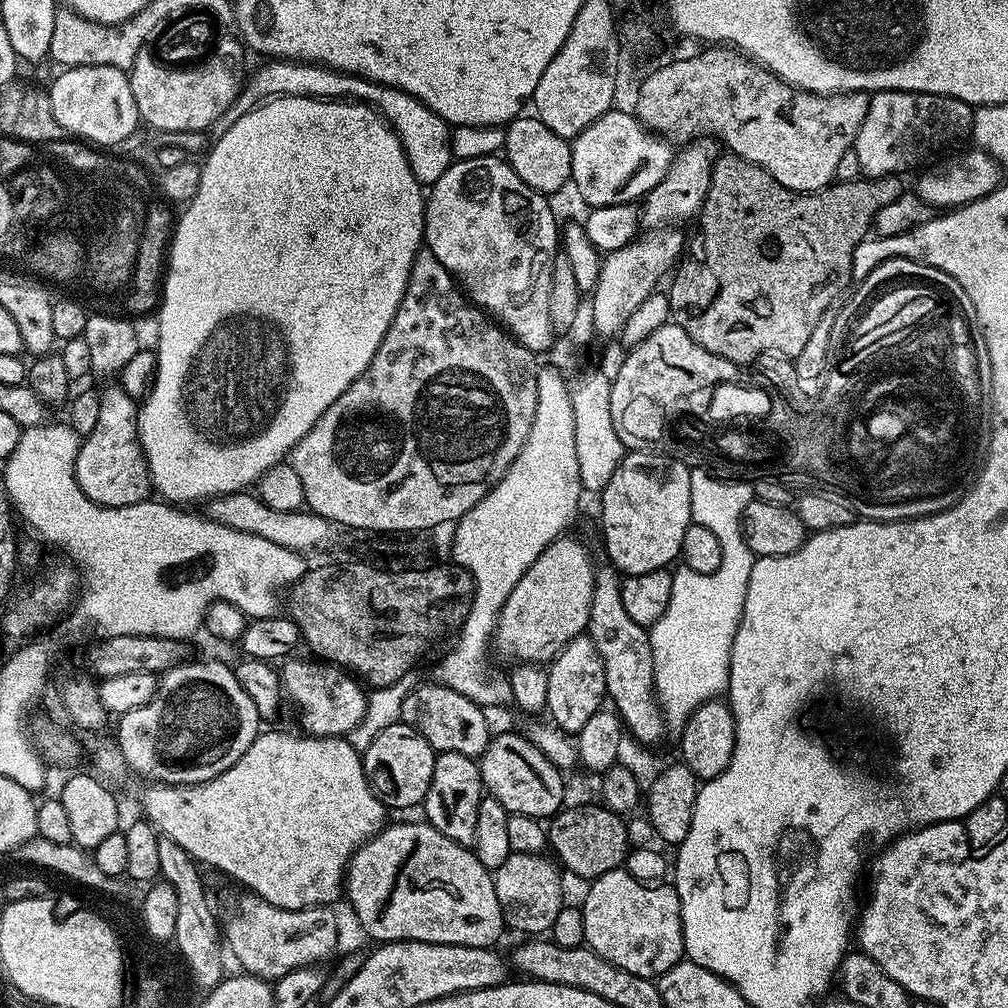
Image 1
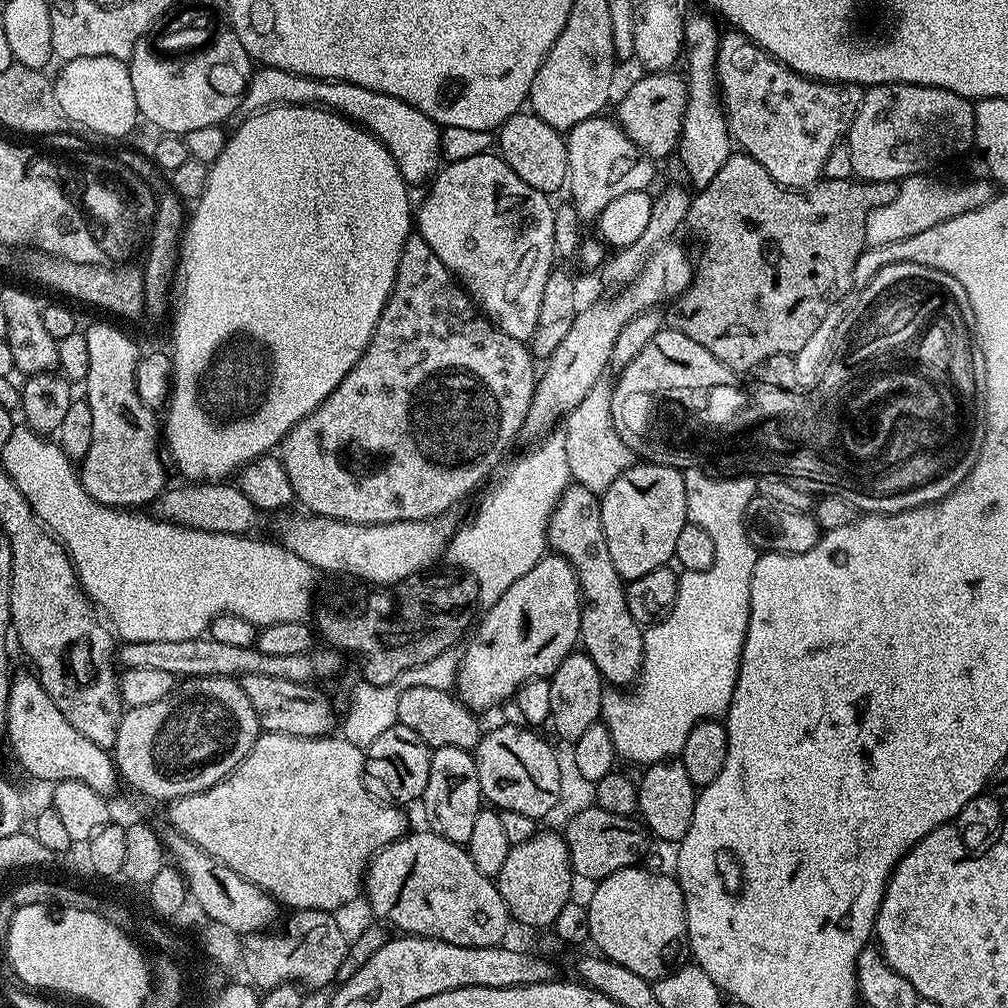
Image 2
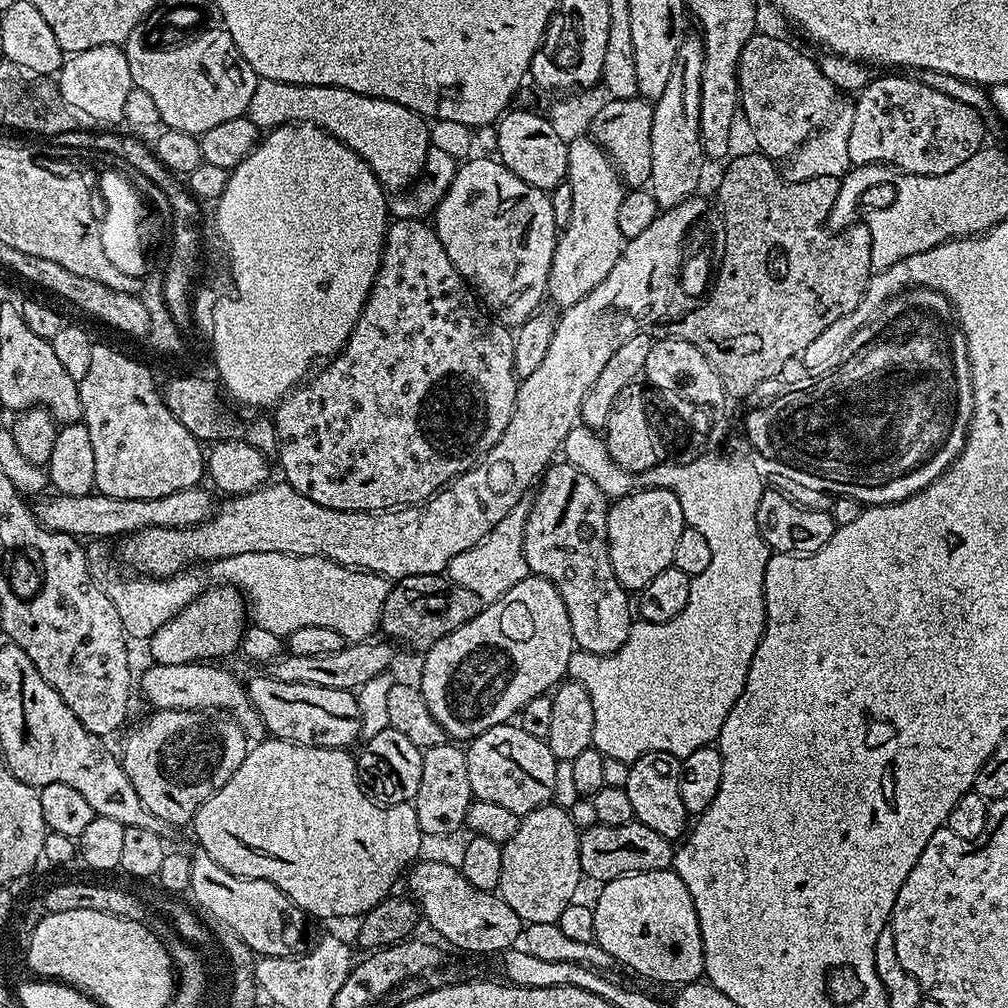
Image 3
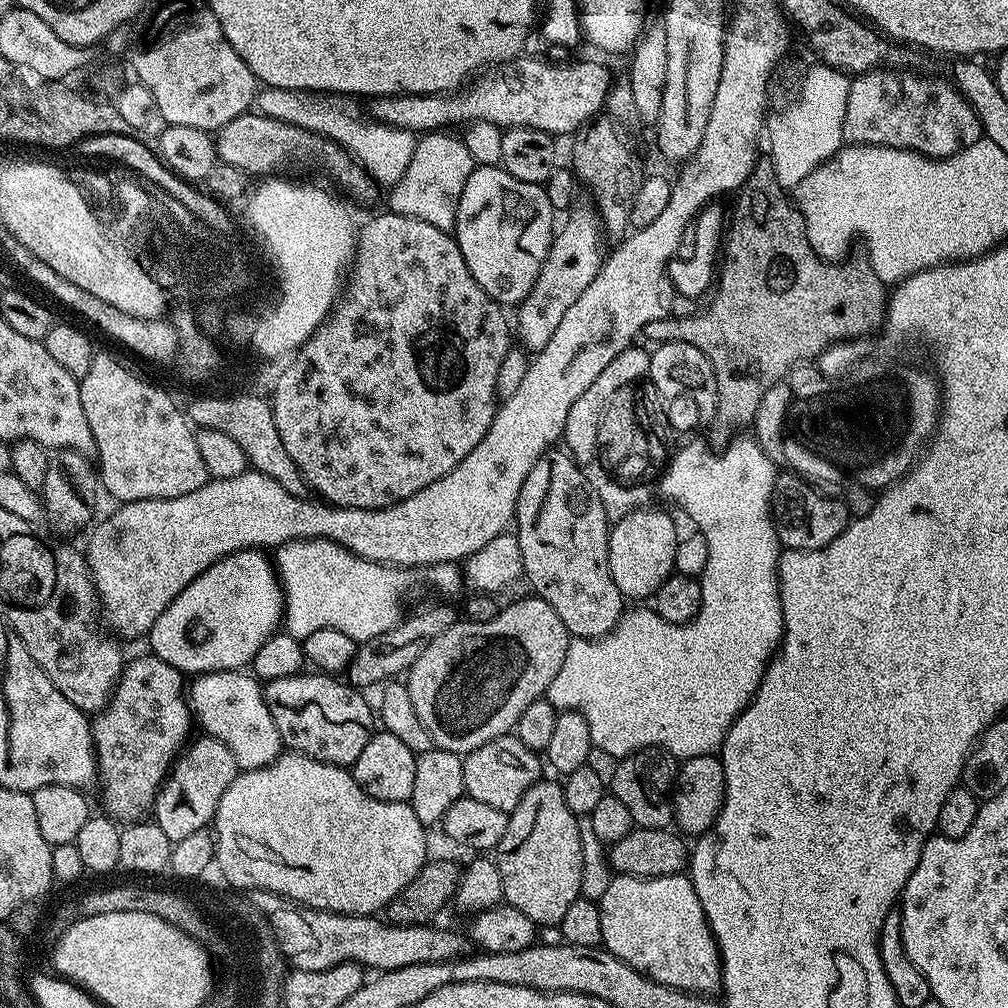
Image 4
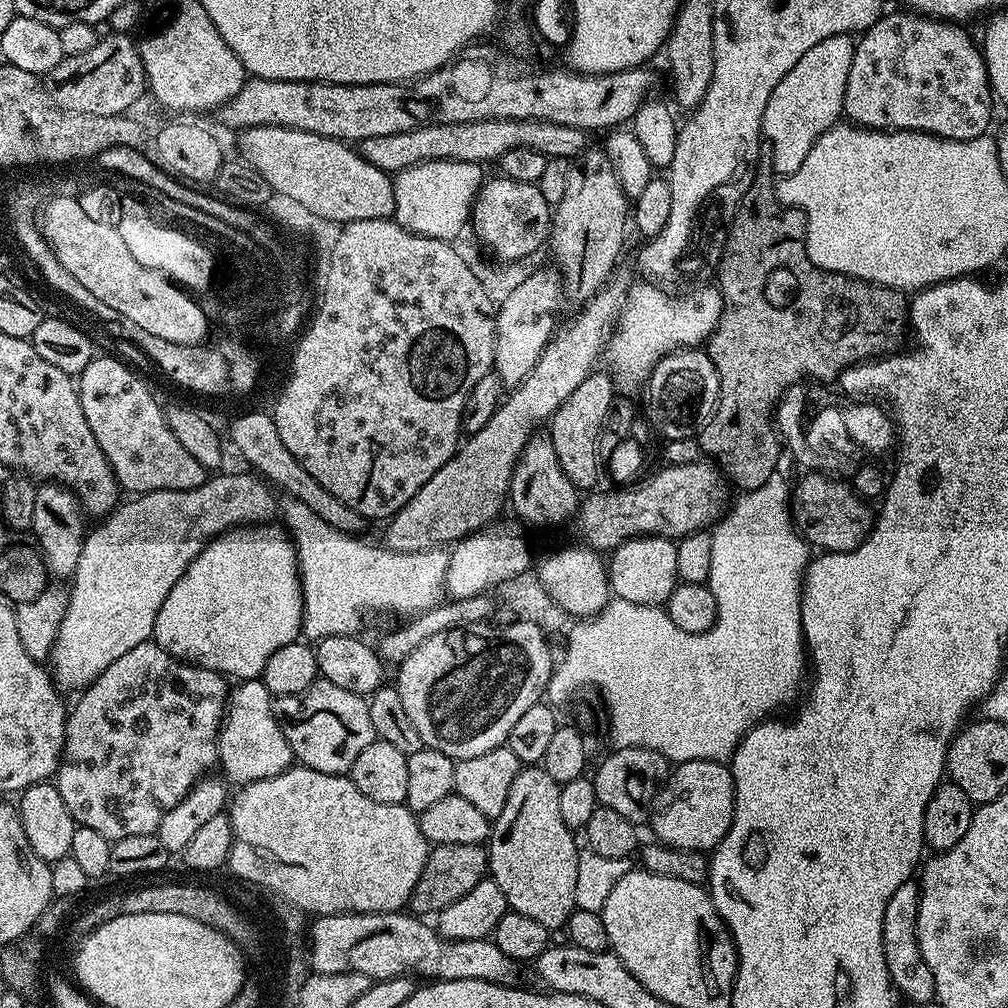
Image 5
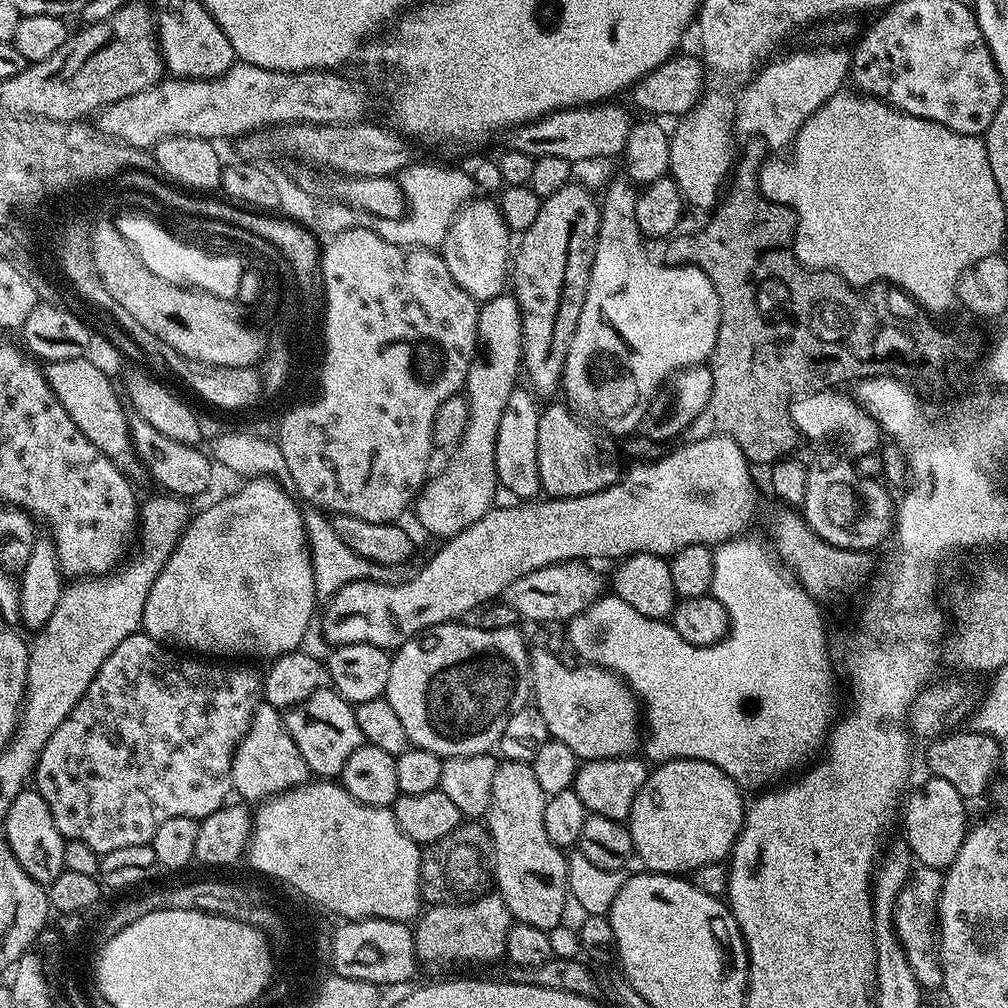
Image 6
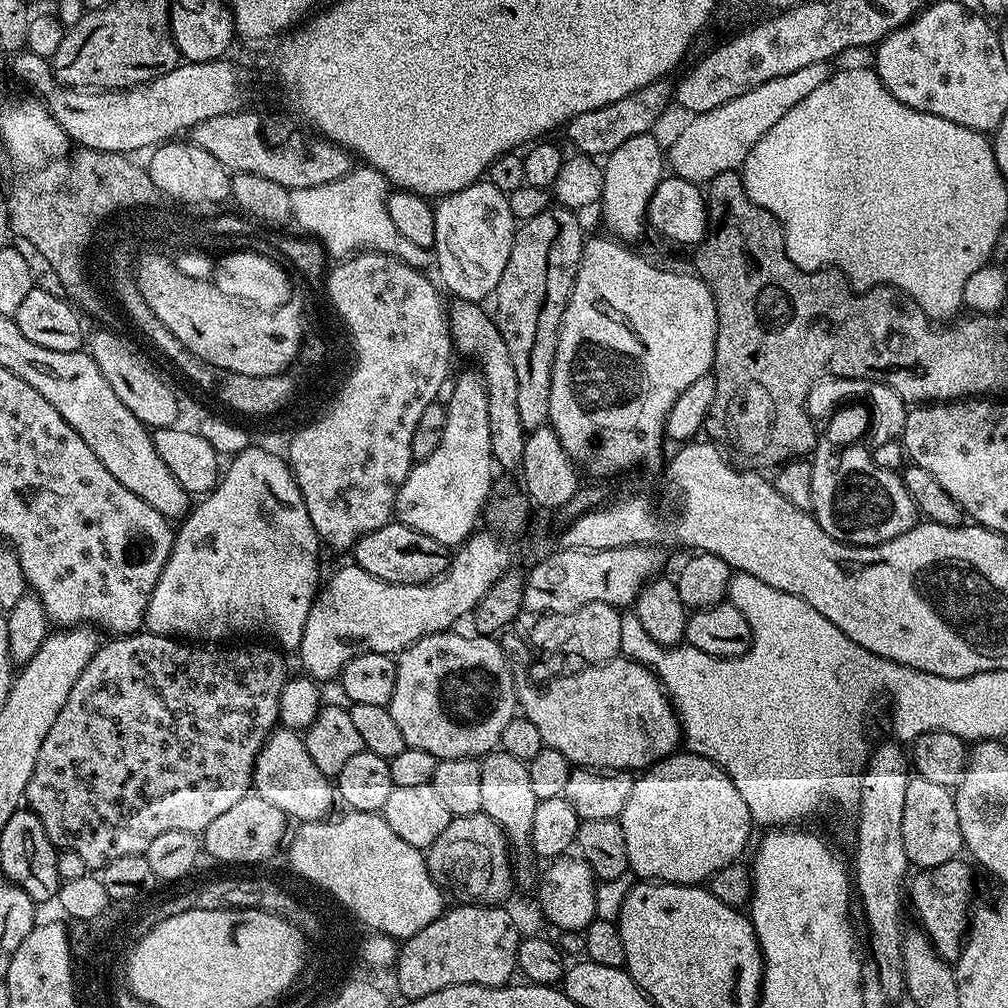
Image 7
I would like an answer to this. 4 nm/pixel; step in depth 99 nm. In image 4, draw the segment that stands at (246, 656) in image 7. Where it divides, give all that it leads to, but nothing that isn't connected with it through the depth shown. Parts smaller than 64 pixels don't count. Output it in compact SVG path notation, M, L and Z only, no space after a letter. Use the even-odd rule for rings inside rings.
M151 654L140 656L137 660L129 659L111 698L108 699L108 705L95 713L90 723L92 745L96 751L98 784L104 787L103 811L117 822L143 821L147 817L144 815L153 811L160 785L164 783L164 777L167 776L182 745L189 739L188 731L194 728L194 717L186 699L185 673Z

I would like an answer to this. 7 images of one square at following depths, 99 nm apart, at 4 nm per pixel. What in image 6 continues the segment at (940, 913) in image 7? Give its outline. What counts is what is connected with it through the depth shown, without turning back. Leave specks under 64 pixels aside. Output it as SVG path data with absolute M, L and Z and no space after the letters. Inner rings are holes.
M925 864L913 867L894 904L894 930L898 934L898 942L905 951L906 962L910 962L910 970L914 970L914 978L918 978L920 987L924 990L929 990L935 984L937 987L944 978L940 969L936 923L936 907L943 885L944 872L941 869Z

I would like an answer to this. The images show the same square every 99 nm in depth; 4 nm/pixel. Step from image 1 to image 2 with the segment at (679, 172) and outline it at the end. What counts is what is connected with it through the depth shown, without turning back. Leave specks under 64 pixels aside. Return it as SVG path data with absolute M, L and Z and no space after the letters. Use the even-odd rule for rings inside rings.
M707 11L704 12L696 12L693 16L691 13L685 19L682 49L683 59L688 59L688 101L684 111L684 125L680 131L678 157L680 156L680 164L684 167L689 182L696 190L707 186L710 178L714 178L714 174L722 170L722 162L726 162L726 158L734 152L734 141L728 130L728 115L724 112L720 86L716 83L716 59L722 32L721 29L716 29L717 21Z

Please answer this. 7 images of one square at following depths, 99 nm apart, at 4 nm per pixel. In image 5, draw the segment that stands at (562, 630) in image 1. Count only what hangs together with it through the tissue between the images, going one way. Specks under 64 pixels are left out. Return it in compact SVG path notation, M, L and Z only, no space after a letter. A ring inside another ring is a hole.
M517 618L512 622L513 624L508 624L505 628L488 628L492 626L484 626L479 630L451 628L442 634L434 634L434 638L426 638L426 642L422 642L422 646L418 646L418 650L410 650L407 658L395 669L394 686L398 690L398 698L402 698L402 706L406 709L406 715L410 717L410 722L414 722L425 748L438 750L455 761L478 758L478 754L486 754L486 750L494 750L507 745L508 735L510 729L514 727L514 722L518 722L518 718L522 718L523 712L530 710L530 706L541 703L554 669L554 659L552 660L554 648L539 624Z

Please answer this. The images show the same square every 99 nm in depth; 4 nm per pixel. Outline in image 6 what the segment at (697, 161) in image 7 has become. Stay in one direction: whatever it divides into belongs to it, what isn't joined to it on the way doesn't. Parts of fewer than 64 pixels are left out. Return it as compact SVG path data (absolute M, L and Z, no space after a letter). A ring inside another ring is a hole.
M844 46L815 47L809 52L792 52L781 60L765 63L748 82L736 105L734 121L735 127L739 131L741 128L745 137L760 136L773 153L783 153L780 152L783 148L784 151L791 149L804 123L835 92L845 87L852 67L849 49Z

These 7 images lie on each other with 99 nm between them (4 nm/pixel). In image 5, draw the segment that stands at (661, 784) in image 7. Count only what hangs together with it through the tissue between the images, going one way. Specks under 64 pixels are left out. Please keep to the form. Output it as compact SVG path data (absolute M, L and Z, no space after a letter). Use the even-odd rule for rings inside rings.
M685 760L671 769L652 806L650 825L659 843L707 853L722 842L730 830L736 801L736 783L727 763L718 760Z

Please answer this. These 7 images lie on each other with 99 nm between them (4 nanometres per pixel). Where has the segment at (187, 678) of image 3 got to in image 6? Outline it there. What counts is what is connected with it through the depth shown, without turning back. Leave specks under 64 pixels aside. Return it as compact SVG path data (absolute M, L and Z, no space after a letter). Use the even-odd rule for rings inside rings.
M261 703L256 709L250 730L242 742L236 745L232 759L232 787L235 795L244 802L260 802L269 796L277 796L279 792L299 788L300 785L309 783L309 780L306 758L298 754L298 746L294 746L294 738L290 738L284 725L281 709Z

